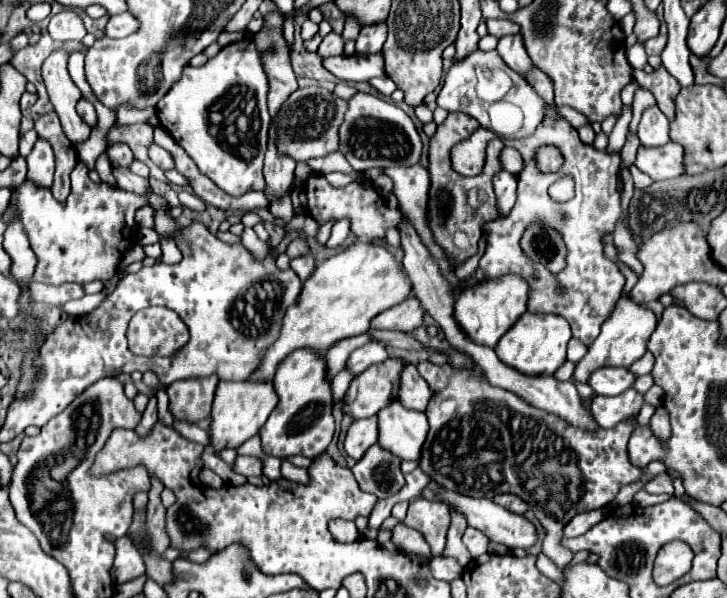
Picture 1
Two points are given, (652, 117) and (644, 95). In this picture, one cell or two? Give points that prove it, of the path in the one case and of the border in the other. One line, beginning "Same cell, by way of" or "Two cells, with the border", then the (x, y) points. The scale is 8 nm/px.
Two cells, with the border (637, 136), (639, 122), (641, 121), (642, 113), (649, 106), (655, 105), (656, 103)

